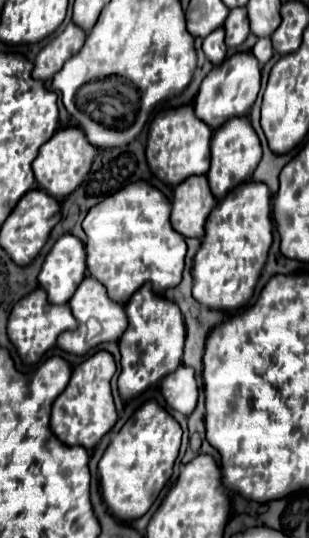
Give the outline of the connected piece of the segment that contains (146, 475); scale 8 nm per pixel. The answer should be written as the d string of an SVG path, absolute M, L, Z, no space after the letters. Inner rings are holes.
M154 400L146 402L134 412L132 418L128 418L122 430L112 438L98 464L102 498L114 518L130 522L150 510L160 490L172 476L172 466L180 450L180 438L180 424Z

